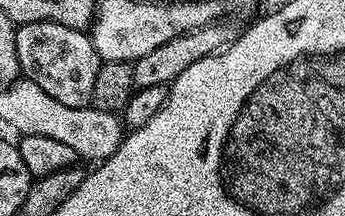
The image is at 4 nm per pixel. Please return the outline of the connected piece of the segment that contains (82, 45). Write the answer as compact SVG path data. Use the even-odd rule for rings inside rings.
M38 21L19 24L16 40L18 65L23 78L34 81L38 89L50 93L50 97L54 97L54 101L62 101L62 105L89 106L94 93L94 77L98 77L102 62L92 44L91 34L58 25L54 21Z

